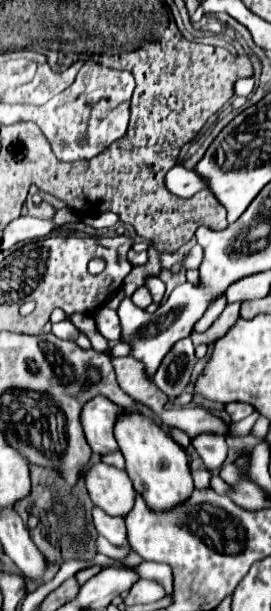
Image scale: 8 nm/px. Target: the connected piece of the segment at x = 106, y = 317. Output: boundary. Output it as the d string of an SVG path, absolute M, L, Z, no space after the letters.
M101 308L99 316L95 318L97 322L97 330L109 340L109 342L117 342L121 338L121 322L119 322L119 316L115 310L111 308Z

